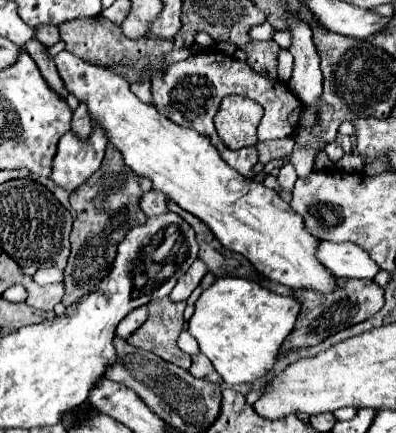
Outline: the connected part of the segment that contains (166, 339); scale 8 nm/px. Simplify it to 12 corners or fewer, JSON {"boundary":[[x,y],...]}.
{"boundary":[[151,301],[147,321],[129,337],[133,347],[189,371],[177,347],[185,301]]}

